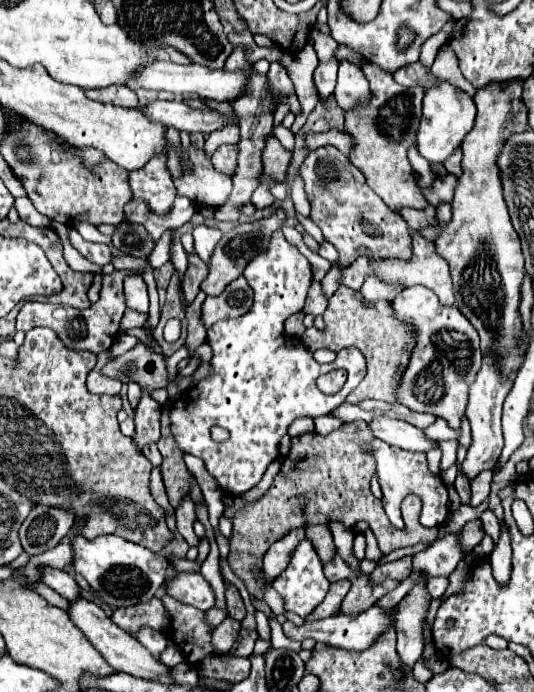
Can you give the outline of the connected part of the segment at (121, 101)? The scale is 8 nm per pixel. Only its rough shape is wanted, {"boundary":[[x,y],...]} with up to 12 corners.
{"boundary":[[127,86],[87,90],[91,100],[137,108],[137,96]]}

